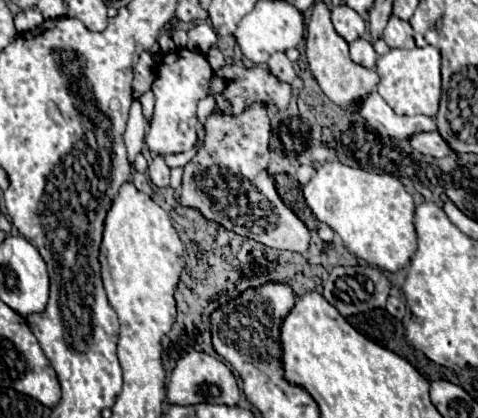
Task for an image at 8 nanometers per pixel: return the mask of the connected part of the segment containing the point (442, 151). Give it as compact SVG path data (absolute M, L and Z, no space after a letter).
M438 131L434 133L420 133L416 137L410 139L412 147L424 155L432 155L432 157L446 157L452 153L450 145L446 145L446 141L442 139L442 135Z

